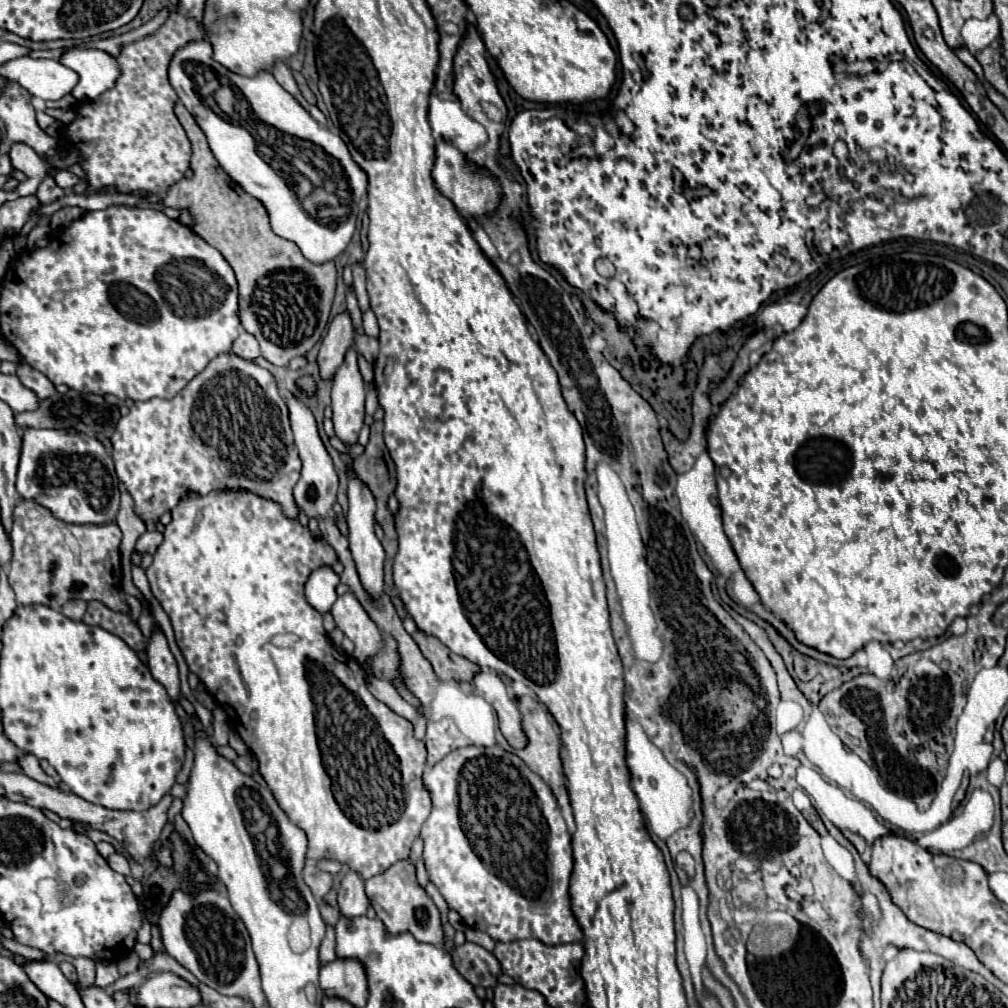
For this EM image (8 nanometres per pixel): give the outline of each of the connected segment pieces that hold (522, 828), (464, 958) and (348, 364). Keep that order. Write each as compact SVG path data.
M460 747L422 775L432 797L432 813L422 825L428 879L458 911L464 925L488 933L494 941L538 939L544 945L580 943L582 931L570 911L568 881L572 873L570 833L550 787L514 753L494 747Z
M466 941L454 947L452 961L454 967L460 971L460 975L464 975L464 979L468 979L472 985L494 987L498 983L498 975L500 975L498 959L476 943Z
M350 347L332 383L334 431L346 443L356 443L358 433L364 425L364 397L366 389L358 371L356 351L354 347Z

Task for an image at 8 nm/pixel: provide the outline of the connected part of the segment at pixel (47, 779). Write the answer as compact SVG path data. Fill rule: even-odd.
M24 755L22 759L20 759L20 765L22 765L22 771L28 775L28 777L32 777L32 779L36 779L36 781L40 781L40 783L48 783L48 787L62 787L62 785L58 785L58 781L54 781L50 775L46 775L44 771L42 771L42 767L40 767L40 763L38 763L38 759L34 757L34 755Z

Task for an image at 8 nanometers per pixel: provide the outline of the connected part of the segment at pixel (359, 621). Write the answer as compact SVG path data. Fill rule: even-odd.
M348 591L344 595L340 595L336 599L336 603L332 605L332 617L336 627L354 641L356 649L354 649L354 657L362 663L366 657L372 657L380 643L380 631L376 629L376 625L372 623L372 619L366 615L366 611L362 609L362 605L358 603L358 599Z

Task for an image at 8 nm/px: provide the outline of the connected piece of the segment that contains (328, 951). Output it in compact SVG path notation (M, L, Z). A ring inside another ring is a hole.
M326 925L326 934L319 950L320 966L336 959L335 945L335 928L331 925Z

